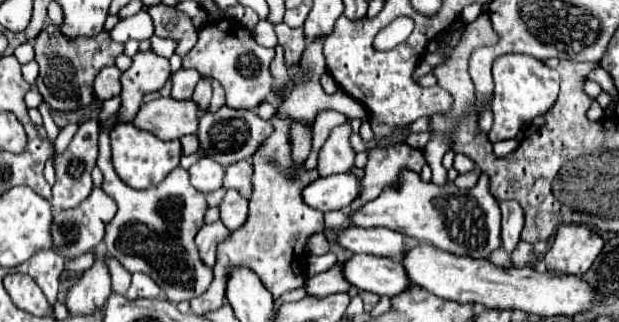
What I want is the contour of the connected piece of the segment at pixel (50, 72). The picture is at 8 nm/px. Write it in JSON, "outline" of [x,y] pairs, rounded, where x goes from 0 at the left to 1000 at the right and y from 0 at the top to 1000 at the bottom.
{"outline":[[[76,71],[69,96],[57,115],[53,152],[57,189],[63,196],[63,239],[57,264],[73,320],[86,345],[124,345],[144,332],[157,307],[150,289],[150,252],[166,208],[186,202],[186,183],[199,165],[199,134],[183,127],[176,96],[170,90],[153,115],[111,121],[99,102],[95,84]]]}

